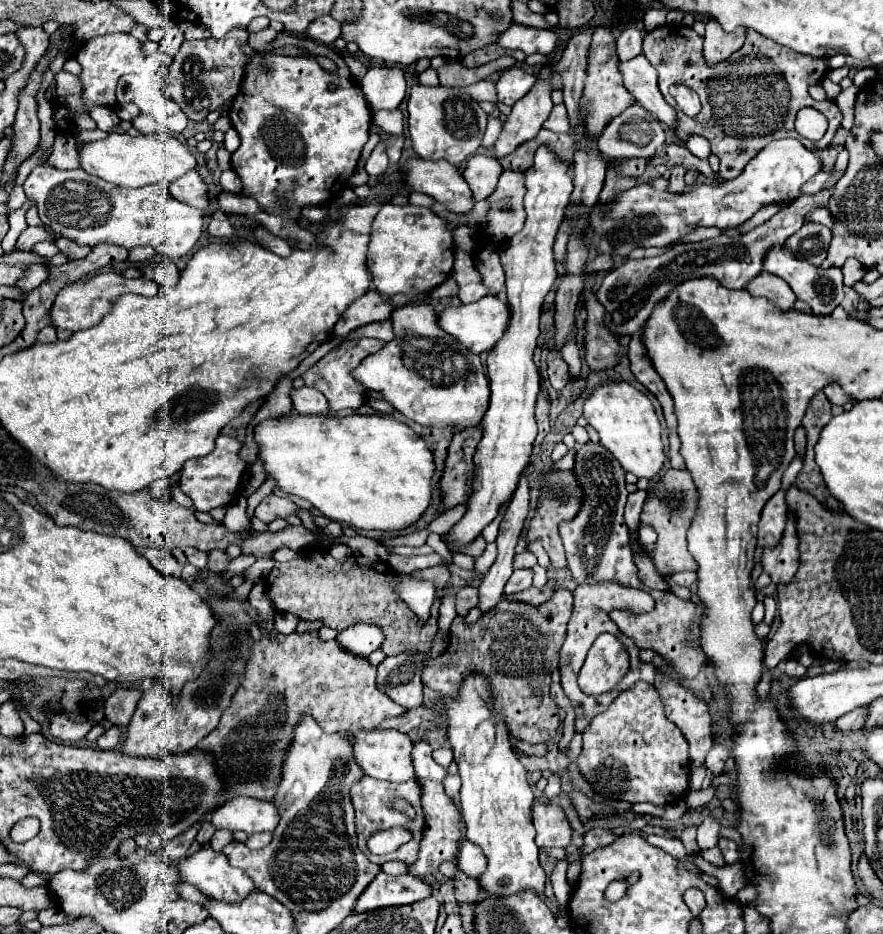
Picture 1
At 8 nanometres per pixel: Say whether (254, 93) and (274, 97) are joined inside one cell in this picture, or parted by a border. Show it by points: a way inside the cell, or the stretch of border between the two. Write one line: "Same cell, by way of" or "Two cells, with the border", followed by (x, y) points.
Same cell, by way of (265, 90)

